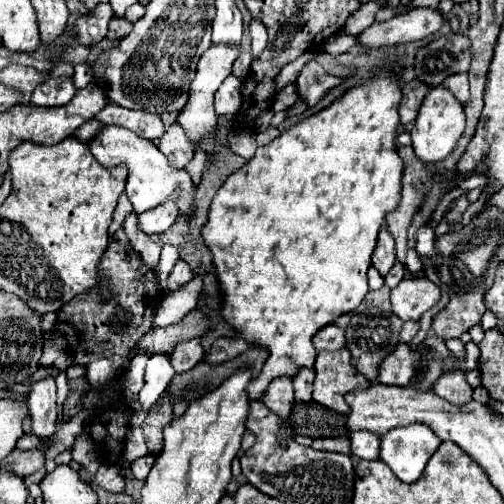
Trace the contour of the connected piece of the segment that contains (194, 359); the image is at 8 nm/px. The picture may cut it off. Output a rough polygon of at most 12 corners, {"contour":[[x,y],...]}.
{"contour":[[187,340],[171,352],[177,374],[189,372],[205,352],[199,340]]}

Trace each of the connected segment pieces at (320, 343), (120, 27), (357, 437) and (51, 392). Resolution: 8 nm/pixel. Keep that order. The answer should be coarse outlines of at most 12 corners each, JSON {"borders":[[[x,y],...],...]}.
{"borders":[[[323,326],[313,336],[313,346],[339,350],[345,346],[345,332]],[[113,16],[107,38],[123,38],[133,24],[125,18]],[[367,430],[351,434],[351,452],[363,460],[377,460],[381,436]],[[53,376],[31,384],[31,430],[57,432],[57,384]]]}

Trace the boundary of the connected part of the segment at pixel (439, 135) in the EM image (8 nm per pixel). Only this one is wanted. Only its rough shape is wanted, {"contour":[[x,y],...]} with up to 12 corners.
{"contour":[[431,88],[411,130],[423,162],[441,162],[465,130],[463,106]]}

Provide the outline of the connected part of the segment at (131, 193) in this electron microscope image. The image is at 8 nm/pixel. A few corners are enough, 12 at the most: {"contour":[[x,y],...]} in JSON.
{"contour":[[121,126],[91,142],[103,166],[125,162],[137,214],[177,194],[191,220],[197,184],[151,142]]}

